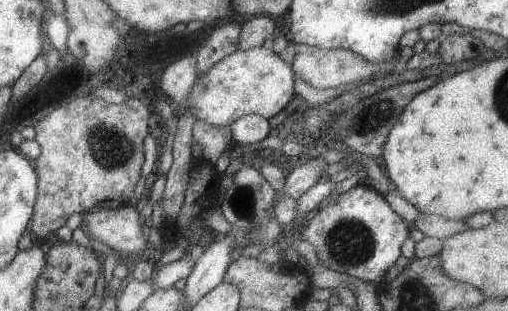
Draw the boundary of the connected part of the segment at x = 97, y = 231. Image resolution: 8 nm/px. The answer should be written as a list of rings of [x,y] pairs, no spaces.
[[[124,206],[118,209],[88,209],[82,213],[80,230],[102,242],[119,255],[135,254],[141,256],[146,248],[146,228],[137,223],[137,211],[134,207]]]

